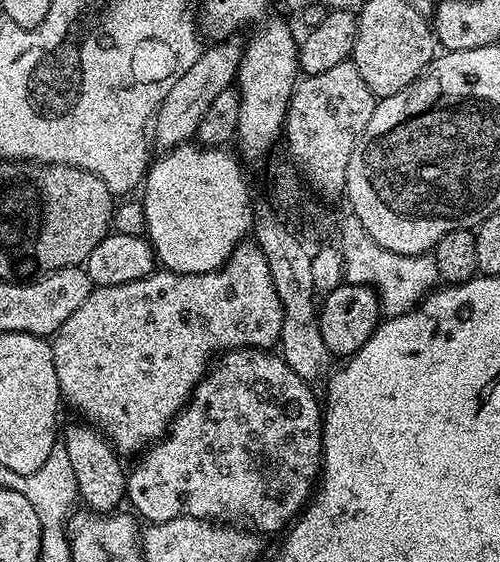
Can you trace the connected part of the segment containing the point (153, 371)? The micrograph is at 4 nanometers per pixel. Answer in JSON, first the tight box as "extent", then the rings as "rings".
{"extent":[52,241,282,456],"rings":[[[243,241],[238,244],[238,248],[232,253],[230,260],[219,271],[209,271],[199,275],[181,275],[175,271],[158,269],[154,274],[144,277],[140,281],[128,281],[124,285],[112,285],[111,287],[95,287],[84,301],[84,305],[80,305],[80,309],[76,309],[76,313],[72,313],[72,317],[68,317],[68,321],[64,321],[64,325],[60,325],[60,329],[55,331],[52,336],[58,390],[61,398],[65,402],[67,399],[83,415],[79,416],[87,424],[97,427],[114,444],[115,451],[123,456],[130,454],[133,456],[135,453],[145,452],[147,447],[157,443],[169,431],[170,425],[178,416],[179,411],[189,403],[194,386],[208,374],[208,368],[215,356],[219,353],[234,351],[237,347],[273,348],[280,340],[281,328],[282,302],[276,293],[276,285],[272,281],[268,261],[257,242]]]}

